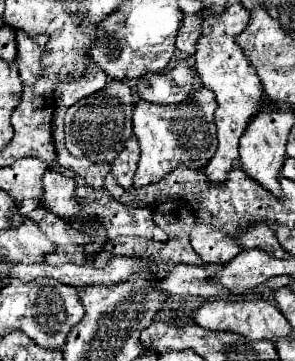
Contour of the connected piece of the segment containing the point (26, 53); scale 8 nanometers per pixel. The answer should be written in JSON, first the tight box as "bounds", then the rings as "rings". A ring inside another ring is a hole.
{"bounds":[16,29,46,85],"rings":[[[16,29],[16,47],[18,47],[18,71],[24,85],[36,83],[36,79],[42,75],[40,71],[40,51],[46,45],[46,35],[26,35],[24,31]]]}

